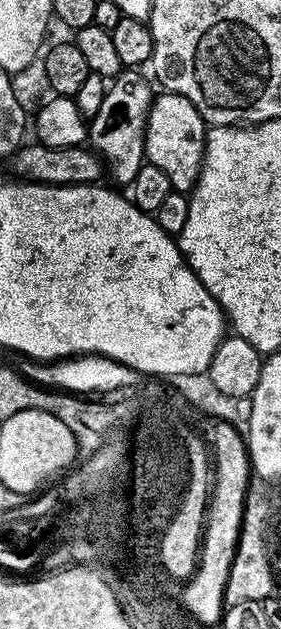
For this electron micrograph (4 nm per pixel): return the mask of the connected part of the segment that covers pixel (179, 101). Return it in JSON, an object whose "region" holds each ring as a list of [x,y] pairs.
{"region":[[[159,92],[146,120],[146,161],[168,175],[173,192],[189,194],[202,171],[208,123],[184,95]]]}

